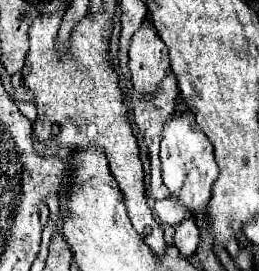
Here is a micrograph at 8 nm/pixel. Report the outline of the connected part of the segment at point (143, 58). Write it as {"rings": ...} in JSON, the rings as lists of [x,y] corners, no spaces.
{"rings":[[[146,20],[142,28],[132,36],[128,58],[134,90],[144,98],[152,98],[168,74],[170,62],[168,50],[158,38],[150,20]]]}

